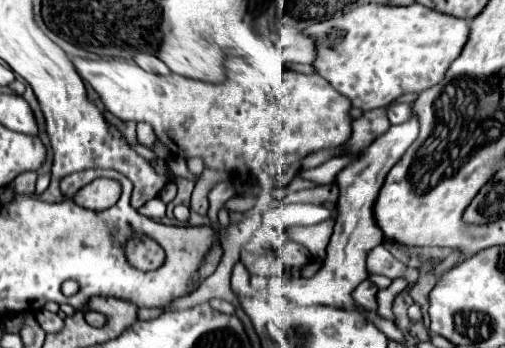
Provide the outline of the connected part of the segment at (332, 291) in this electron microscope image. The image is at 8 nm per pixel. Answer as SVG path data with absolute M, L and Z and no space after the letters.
M411 113L409 121L393 125L385 135L375 139L355 163L345 167L337 175L335 181L339 185L339 217L335 221L331 241L327 245L327 257L321 269L311 279L291 279L287 283L289 285L287 295L291 301L299 305L333 305L343 309L355 309L351 293L363 279L367 279L365 259L371 249L383 243L383 233L381 229L377 229L373 219L373 203L389 169L399 161L399 157L405 155L409 145L417 139L417 133L419 133L419 121L417 115Z

